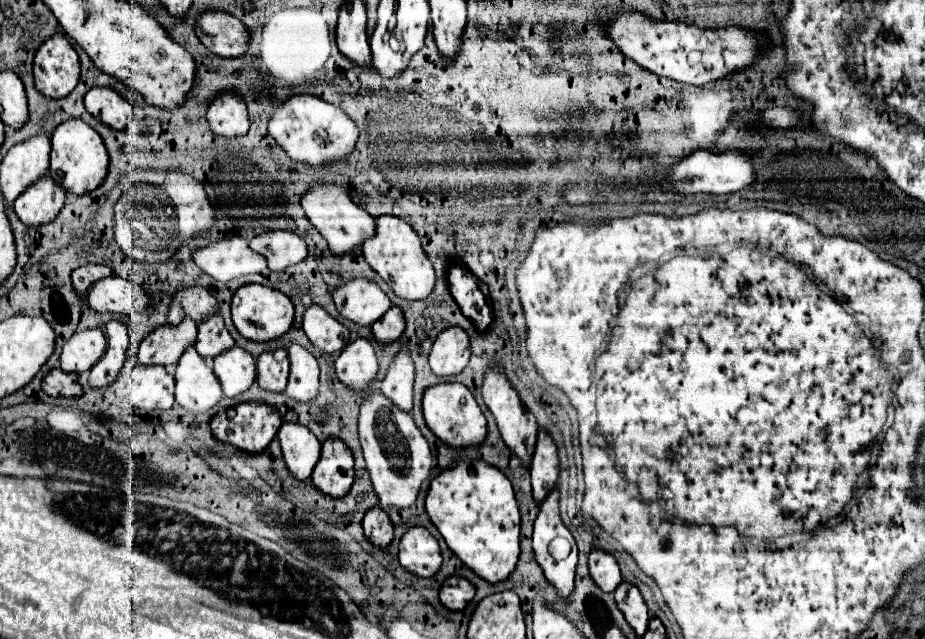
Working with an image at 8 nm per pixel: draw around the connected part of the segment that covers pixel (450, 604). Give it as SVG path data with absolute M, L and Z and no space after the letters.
M450 576L442 588L440 588L440 602L444 608L458 612L468 606L468 602L474 598L474 586L460 576Z

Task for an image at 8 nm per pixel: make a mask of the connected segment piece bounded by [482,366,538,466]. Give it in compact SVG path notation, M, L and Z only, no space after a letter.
M494 366L494 368L488 368L488 374L484 378L484 386L482 386L482 396L484 396L484 402L488 406L488 410L494 414L496 422L498 422L498 430L502 434L502 440L506 442L506 446L526 464L530 466L532 462L532 456L534 456L534 448L536 448L536 436L538 436L538 424L536 424L536 418L532 414L526 412L518 392L510 386L510 382L506 380L504 372L500 366Z

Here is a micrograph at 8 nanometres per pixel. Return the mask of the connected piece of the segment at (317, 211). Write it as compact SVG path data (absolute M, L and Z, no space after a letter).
M316 186L312 190L308 190L302 196L302 208L310 220L310 224L322 234L322 238L328 242L328 248L334 256L344 256L350 254L358 248L362 248L362 244L368 238L376 236L376 222L374 218L360 206L356 206L348 192L340 186Z

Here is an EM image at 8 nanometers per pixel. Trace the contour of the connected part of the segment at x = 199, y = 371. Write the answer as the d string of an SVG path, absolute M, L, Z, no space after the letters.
M188 348L176 366L176 402L194 414L214 408L222 400L222 386L206 360Z

